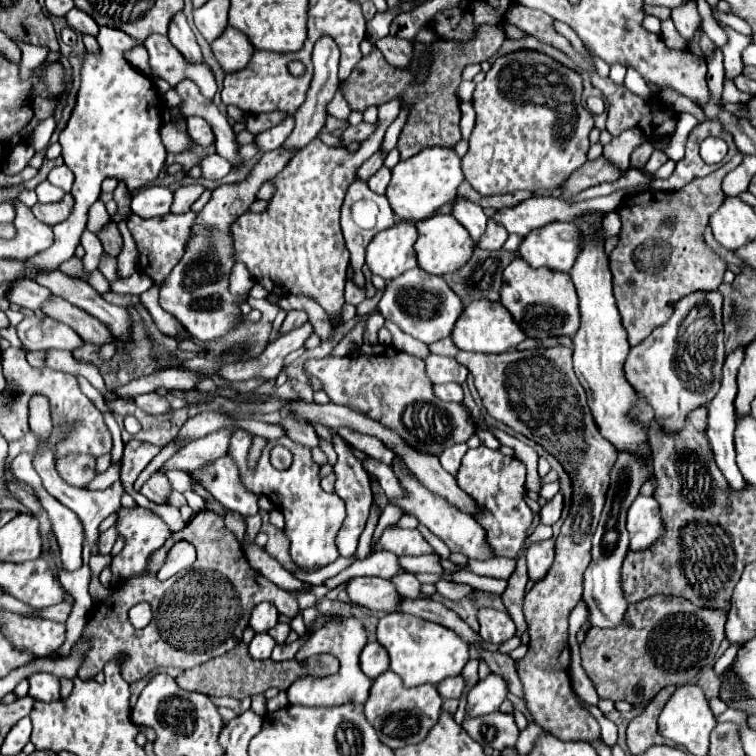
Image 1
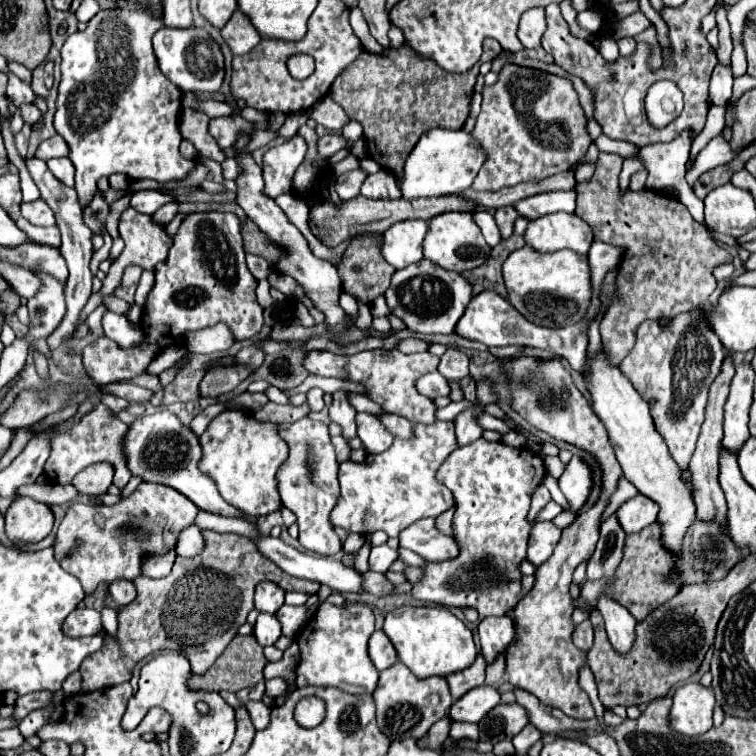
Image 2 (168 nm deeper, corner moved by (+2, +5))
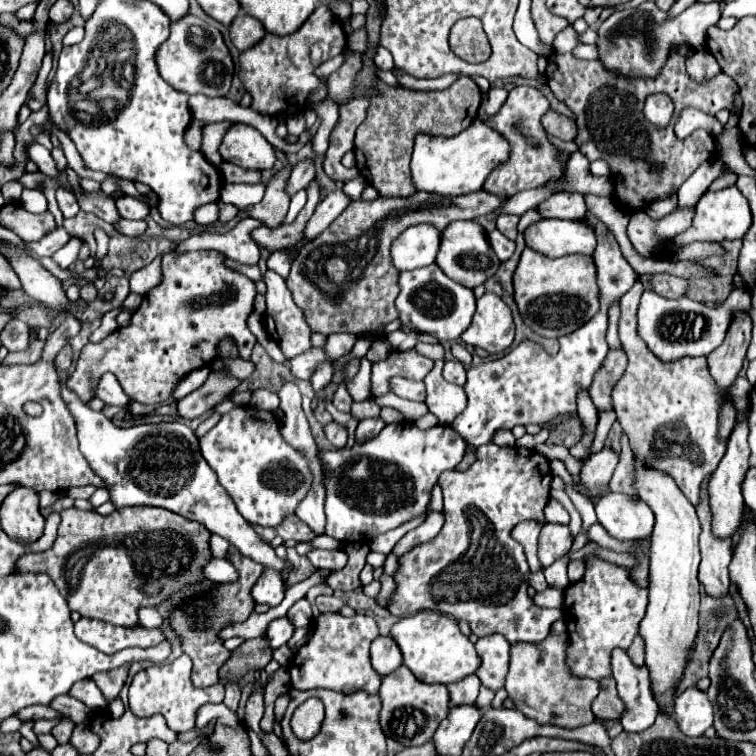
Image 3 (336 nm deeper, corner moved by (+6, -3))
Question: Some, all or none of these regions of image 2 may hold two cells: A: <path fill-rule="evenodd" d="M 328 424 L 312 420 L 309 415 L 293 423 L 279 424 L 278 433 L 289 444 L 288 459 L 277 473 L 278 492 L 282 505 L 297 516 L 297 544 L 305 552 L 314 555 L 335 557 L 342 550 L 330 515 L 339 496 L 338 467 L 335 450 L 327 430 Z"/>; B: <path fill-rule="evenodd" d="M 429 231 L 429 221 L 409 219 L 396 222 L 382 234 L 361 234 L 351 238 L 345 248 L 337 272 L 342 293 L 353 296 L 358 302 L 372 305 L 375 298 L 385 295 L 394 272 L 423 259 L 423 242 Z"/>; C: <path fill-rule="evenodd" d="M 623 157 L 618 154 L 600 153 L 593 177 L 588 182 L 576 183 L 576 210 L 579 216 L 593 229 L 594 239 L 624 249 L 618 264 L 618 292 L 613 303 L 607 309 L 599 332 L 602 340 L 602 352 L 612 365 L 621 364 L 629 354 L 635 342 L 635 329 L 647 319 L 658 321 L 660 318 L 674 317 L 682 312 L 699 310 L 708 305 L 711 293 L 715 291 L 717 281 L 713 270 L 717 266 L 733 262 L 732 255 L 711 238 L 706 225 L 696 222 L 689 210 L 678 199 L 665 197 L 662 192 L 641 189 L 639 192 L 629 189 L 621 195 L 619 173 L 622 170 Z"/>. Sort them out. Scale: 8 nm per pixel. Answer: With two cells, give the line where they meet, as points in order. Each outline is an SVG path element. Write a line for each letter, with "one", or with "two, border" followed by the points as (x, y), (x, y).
A: one
B: two, border (383, 235), (381, 254), (396, 269)
C: one

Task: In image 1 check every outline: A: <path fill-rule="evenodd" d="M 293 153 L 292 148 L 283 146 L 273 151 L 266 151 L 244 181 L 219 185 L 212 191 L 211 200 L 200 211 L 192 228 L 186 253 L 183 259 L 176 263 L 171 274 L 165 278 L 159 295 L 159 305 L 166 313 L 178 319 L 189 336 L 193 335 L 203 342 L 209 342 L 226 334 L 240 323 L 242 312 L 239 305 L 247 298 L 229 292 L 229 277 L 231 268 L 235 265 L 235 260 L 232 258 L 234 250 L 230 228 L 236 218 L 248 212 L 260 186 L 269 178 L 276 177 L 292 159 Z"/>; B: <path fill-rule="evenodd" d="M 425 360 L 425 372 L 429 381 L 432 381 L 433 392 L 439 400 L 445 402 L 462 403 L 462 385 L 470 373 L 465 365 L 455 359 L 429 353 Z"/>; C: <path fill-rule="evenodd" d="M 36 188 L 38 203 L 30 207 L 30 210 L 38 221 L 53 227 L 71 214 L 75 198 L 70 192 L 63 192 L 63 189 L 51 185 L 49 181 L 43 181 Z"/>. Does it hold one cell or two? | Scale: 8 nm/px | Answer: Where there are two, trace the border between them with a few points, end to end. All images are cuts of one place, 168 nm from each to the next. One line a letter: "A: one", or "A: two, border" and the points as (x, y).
A: one
B: two, border (460, 384), (446, 382), (433, 386)
C: two, border (65, 192), (59, 200), (38, 202)

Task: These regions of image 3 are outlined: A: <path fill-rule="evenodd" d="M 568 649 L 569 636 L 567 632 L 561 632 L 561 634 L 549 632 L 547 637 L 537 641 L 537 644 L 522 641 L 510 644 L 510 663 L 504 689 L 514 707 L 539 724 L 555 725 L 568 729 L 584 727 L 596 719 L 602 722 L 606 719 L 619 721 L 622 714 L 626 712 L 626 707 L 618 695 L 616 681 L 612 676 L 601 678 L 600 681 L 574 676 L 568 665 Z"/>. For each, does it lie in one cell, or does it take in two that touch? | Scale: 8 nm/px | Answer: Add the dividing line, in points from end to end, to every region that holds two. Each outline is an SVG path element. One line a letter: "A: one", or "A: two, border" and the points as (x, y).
A: two, border (599, 681), (598, 694), (591, 702), (591, 710), (595, 719)

